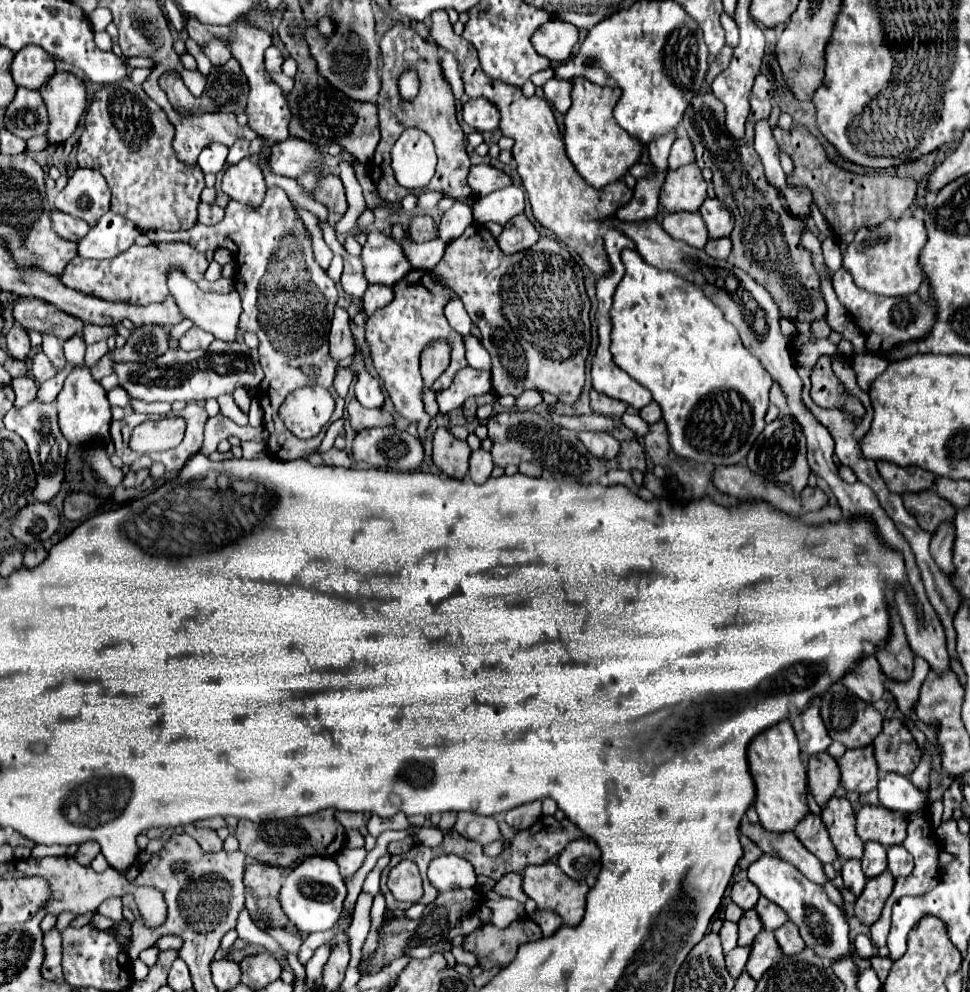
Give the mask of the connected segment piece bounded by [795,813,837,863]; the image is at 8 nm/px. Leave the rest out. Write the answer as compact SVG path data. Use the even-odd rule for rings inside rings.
M809 813L807 819L803 819L803 823L799 823L799 827L795 827L795 835L821 863L833 863L837 859L833 843L829 839L827 829L819 815Z

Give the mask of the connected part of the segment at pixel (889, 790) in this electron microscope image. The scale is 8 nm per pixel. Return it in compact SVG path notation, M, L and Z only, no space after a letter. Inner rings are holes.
M881 773L879 803L891 811L901 813L913 813L921 807L927 807L925 795L913 787L909 777L895 773Z

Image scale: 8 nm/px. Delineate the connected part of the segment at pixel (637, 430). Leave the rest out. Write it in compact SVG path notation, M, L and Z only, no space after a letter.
M625 413L625 415L621 417L621 423L623 423L627 429L631 429L631 431L637 435L637 439L643 439L643 435L647 435L647 431L649 431L649 425L647 425L639 415L629 415L629 413Z

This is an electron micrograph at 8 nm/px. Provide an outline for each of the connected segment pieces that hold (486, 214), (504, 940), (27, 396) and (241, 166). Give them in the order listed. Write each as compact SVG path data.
M509 185L499 191L493 191L491 195L479 197L473 203L473 219L475 223L489 223L495 221L499 225L505 225L511 217L517 213L523 213L525 209L525 195L519 187Z
M517 919L505 929L485 923L465 937L463 949L475 953L481 969L491 969L495 965L509 965L515 959L519 945L535 939L541 939L541 931L531 919Z
M31 377L14 378L11 387L15 393L15 407L27 405L27 401L35 399L37 395L37 385Z
M241 159L239 163L229 165L223 173L221 189L231 199L247 203L251 207L259 207L267 191L263 173L257 163L251 163L251 159Z

